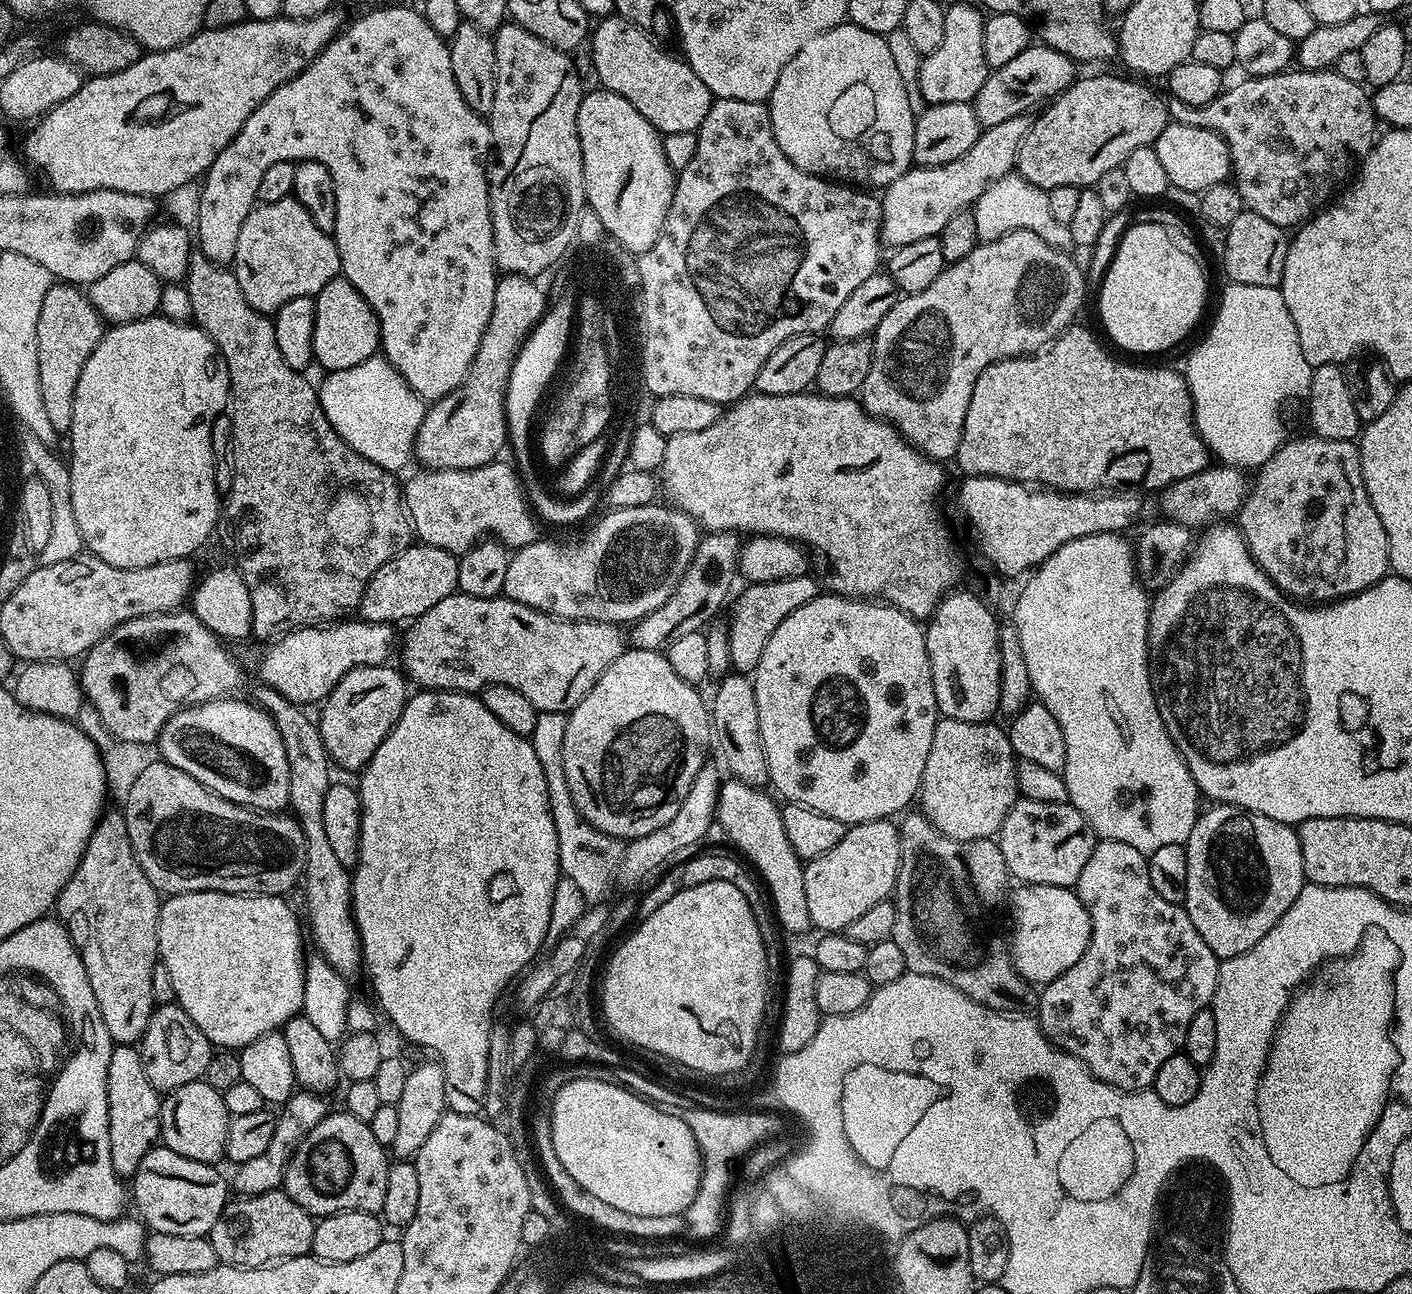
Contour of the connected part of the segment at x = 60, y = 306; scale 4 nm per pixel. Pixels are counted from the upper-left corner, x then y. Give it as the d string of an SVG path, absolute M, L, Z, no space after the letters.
M63 282L53 283L52 288L46 291L38 317L39 385L42 386L43 405L50 414L51 425L59 434L72 431L78 378L82 378L82 366L86 366L90 354L94 354L105 331L106 321L93 308L87 291Z

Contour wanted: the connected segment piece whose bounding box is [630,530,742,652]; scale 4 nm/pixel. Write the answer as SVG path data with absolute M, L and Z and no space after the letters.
M712 530L701 535L694 558L682 582L678 582L674 594L670 594L670 598L666 598L666 602L662 602L658 610L646 614L631 625L631 647L658 652L667 649L668 644L674 642L674 638L701 631L713 623L719 617L716 615L719 614L720 607L729 603L728 591L732 588L732 579L737 579L738 576L741 549L741 537L735 532Z

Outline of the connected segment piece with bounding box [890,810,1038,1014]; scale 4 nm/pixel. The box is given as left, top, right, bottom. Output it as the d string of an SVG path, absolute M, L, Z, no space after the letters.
M909 811L898 824L900 869L896 875L896 913L890 937L898 942L906 957L908 971L938 978L995 1012L1035 1013L1037 989L1012 964L1005 937L1003 940L998 933L984 928L980 921L980 899L984 896L985 906L996 908L1003 900L1005 903L1009 891L1008 867L999 843L992 838L955 840L939 832L923 811L915 811Z

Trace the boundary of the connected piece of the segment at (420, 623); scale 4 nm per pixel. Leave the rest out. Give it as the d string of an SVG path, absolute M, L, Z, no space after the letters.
M457 591L451 596L442 598L442 602L430 606L430 610L426 610L426 614L422 614L416 620L411 621L407 628L408 633L405 636L403 633L402 636L402 652L404 648L404 665L402 665L402 668L407 679L413 685L420 684L416 686L434 692L466 692L469 694L479 693L489 684L511 686L513 690L518 690L518 694L526 694L526 698L530 698L530 702L536 707L537 713L560 712L567 714L571 712L574 706L578 706L578 702L582 702L582 698L586 698L586 694L594 686L594 682L598 682L598 678L604 673L606 666L610 666L610 662L614 662L614 658L618 658L626 651L626 636L625 633L624 636L620 633L623 632L621 625L594 622L593 620L559 620L556 616L534 610L522 602L509 600L503 594L494 598L474 598L473 596L467 596L465 592Z

